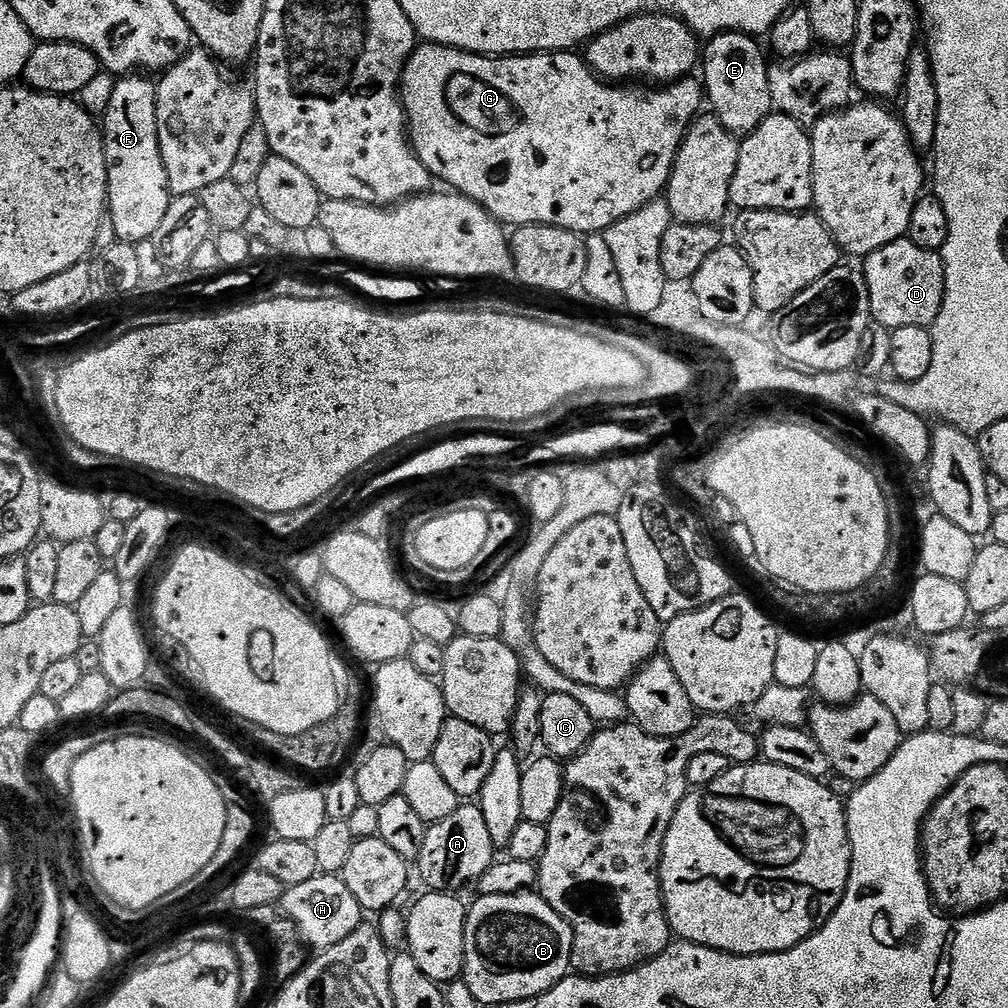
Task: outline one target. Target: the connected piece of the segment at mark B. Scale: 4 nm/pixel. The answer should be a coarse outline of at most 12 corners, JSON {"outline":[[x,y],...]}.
{"outline":[[535,891],[468,908],[462,978],[482,1006],[572,968],[572,926]]}

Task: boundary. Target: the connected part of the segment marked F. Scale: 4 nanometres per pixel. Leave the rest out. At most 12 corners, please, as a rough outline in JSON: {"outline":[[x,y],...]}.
{"outline":[[128,74],[102,116],[106,214],[152,240],[172,191],[156,84]]}

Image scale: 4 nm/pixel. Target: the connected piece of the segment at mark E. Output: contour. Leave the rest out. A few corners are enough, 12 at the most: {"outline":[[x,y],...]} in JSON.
{"outline":[[719,32],[702,48],[711,115],[737,138],[774,109],[761,41]]}

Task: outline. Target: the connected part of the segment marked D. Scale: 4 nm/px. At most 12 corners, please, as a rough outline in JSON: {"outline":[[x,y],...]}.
{"outline":[[910,239],[863,257],[872,319],[931,329],[944,257]]}

